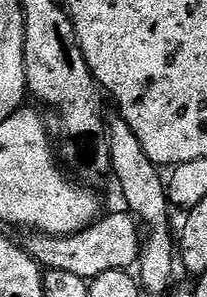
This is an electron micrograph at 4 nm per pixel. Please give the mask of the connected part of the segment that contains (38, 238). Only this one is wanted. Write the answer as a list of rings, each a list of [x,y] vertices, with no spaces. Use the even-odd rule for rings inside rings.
[[[122,209],[105,215],[95,219],[83,231],[71,235],[31,234],[30,240],[25,240],[25,249],[46,271],[72,273],[87,281],[100,277],[100,273],[133,268],[138,262],[143,240],[138,219]]]

